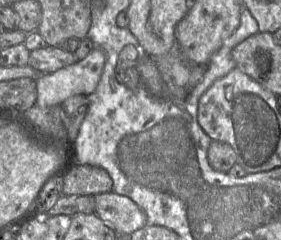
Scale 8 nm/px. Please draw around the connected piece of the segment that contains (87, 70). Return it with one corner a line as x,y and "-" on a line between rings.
94,48
85,58
72,65
61,68
52,73
44,73
35,80
37,98
35,104
39,107
61,105
67,98
77,95
90,95
100,80
106,55
102,48

